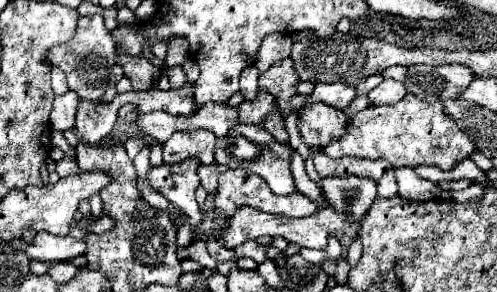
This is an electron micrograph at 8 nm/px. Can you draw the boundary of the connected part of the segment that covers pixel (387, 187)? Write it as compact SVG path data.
M389 170L389 172L383 174L383 178L379 180L377 188L379 188L379 196L383 196L383 198L393 198L393 196L399 194L399 190L397 190L397 180L395 180L393 170Z

